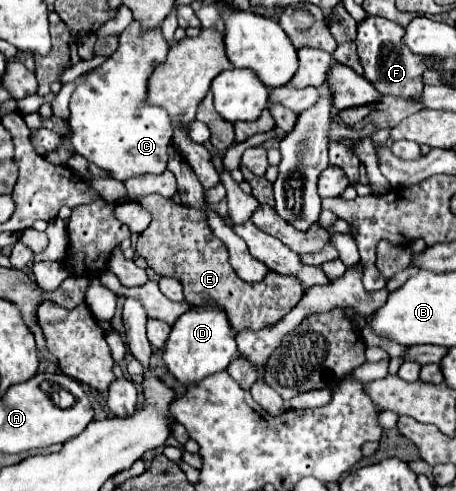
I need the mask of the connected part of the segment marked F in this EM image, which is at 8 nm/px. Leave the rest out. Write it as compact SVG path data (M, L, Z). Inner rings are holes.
M366 17L358 23L358 57L364 67L364 77L376 87L378 93L404 97L404 99L416 99L424 87L420 75L428 69L422 63L420 55L414 55L402 41L404 29L396 25L394 21L388 21L384 17Z

